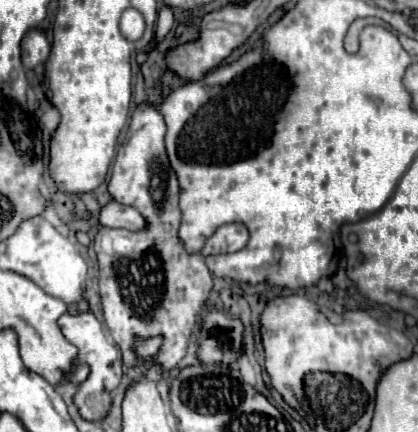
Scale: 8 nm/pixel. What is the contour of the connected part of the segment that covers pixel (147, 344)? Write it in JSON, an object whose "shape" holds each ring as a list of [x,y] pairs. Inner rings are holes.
{"shape":[[[152,336],[152,338],[134,338],[134,344],[132,344],[132,350],[136,354],[138,360],[144,360],[144,358],[154,358],[158,348],[162,344],[162,336]]]}

